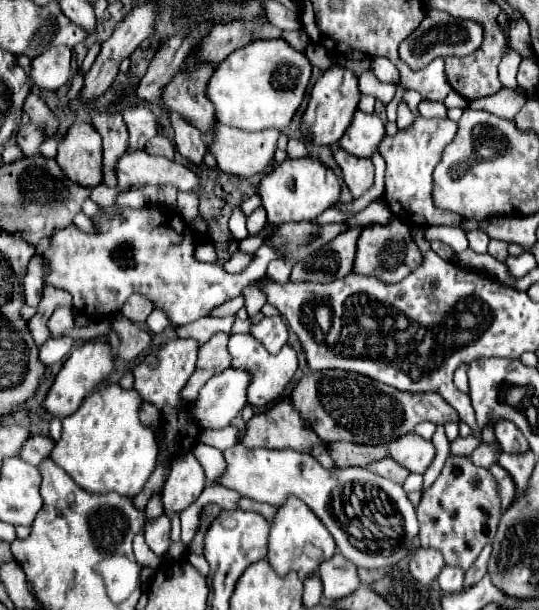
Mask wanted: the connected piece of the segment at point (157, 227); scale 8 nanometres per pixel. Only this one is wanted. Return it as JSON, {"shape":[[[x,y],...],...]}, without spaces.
{"shape":[[[103,183],[97,185],[91,191],[91,201],[97,203],[99,207],[99,213],[93,219],[97,231],[85,233],[79,231],[75,225],[69,225],[51,237],[51,247],[43,253],[51,265],[47,283],[69,291],[73,297],[73,307],[81,311],[81,315],[95,317],[117,313],[131,295],[141,293],[147,299],[151,299],[155,309],[163,311],[169,317],[171,325],[187,325],[191,321],[197,321],[199,317],[205,317],[215,305],[241,295],[241,289],[249,281],[263,277],[268,264],[282,257],[280,250],[275,249],[273,245],[265,244],[254,253],[255,257],[246,270],[236,274],[227,273],[221,265],[203,263],[195,257],[197,247],[195,235],[181,217],[167,217],[167,211],[161,205],[143,205],[139,209],[135,207],[117,209],[117,199],[121,193],[123,191],[119,187],[107,187]]]}

